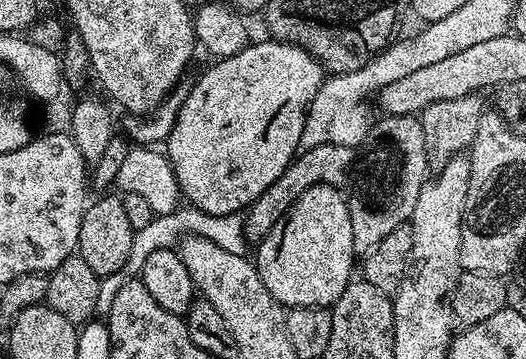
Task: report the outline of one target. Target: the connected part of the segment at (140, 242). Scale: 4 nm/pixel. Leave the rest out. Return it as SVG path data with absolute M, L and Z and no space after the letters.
M182 206L168 215L156 214L151 222L148 222L147 226L134 232L132 249L124 266L118 272L101 279L99 296L96 298L95 315L100 318L109 316L117 291L124 286L124 282L141 275L145 259L157 252L157 250L174 248L185 235L198 235L208 238L209 241L216 242L216 246L221 246L224 250L231 251L232 254L243 256L248 250L246 236L243 234L242 216L239 213L232 215L210 215L193 206Z

